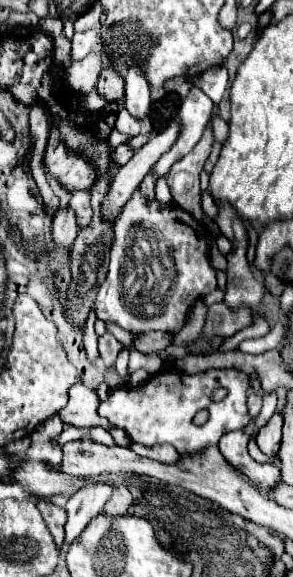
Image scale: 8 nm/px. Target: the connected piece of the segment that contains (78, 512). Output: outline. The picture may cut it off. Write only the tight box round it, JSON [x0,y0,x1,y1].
[66,481,114,547]

